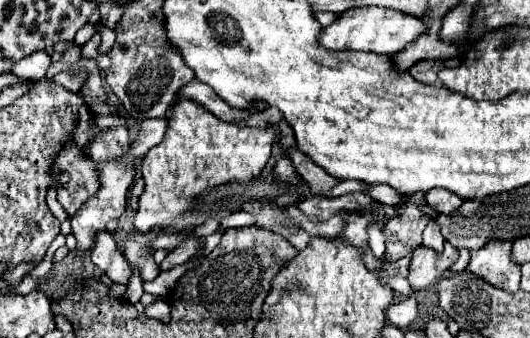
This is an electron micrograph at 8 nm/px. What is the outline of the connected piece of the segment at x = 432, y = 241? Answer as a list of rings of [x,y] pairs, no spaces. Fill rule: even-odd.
[[[429,220],[427,228],[425,228],[425,234],[423,234],[423,246],[433,248],[435,252],[441,252],[443,244],[445,244],[445,240],[443,240],[443,236],[439,232],[439,224],[435,220]]]

